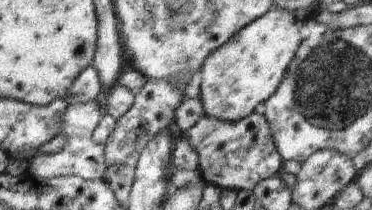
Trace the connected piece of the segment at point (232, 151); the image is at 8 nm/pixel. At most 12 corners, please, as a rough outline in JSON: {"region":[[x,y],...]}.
{"region":[[266,118],[187,133],[206,184],[252,191],[282,171]]}

